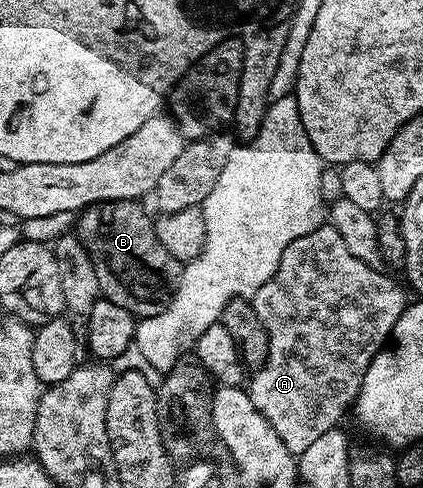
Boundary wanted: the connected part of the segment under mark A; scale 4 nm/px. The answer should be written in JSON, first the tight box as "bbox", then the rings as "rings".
{"bbox":[249,225,405,457],"rings":[[[322,225],[293,241],[281,255],[279,268],[276,269],[269,281],[266,281],[265,285],[261,285],[261,289],[257,289],[254,293],[253,304],[257,316],[265,325],[269,337],[269,357],[265,361],[265,365],[250,376],[249,394],[253,405],[257,405],[257,409],[265,417],[265,421],[269,421],[269,425],[273,425],[273,429],[277,429],[277,437],[281,437],[281,441],[285,441],[285,449],[289,449],[291,454],[296,457],[305,449],[309,449],[309,445],[313,445],[313,441],[317,441],[322,435],[329,433],[329,429],[342,424],[343,414],[346,411],[348,414],[352,410],[355,399],[359,396],[359,390],[365,381],[365,373],[369,369],[373,357],[377,357],[377,353],[382,351],[388,340],[392,338],[397,321],[405,306],[404,288],[402,286],[399,288],[389,276],[382,275],[383,273],[380,268],[365,265],[365,261],[353,257],[353,253],[349,253],[348,247],[345,246],[345,241],[341,241],[341,233],[337,233],[337,229],[333,229],[330,225]]]}

